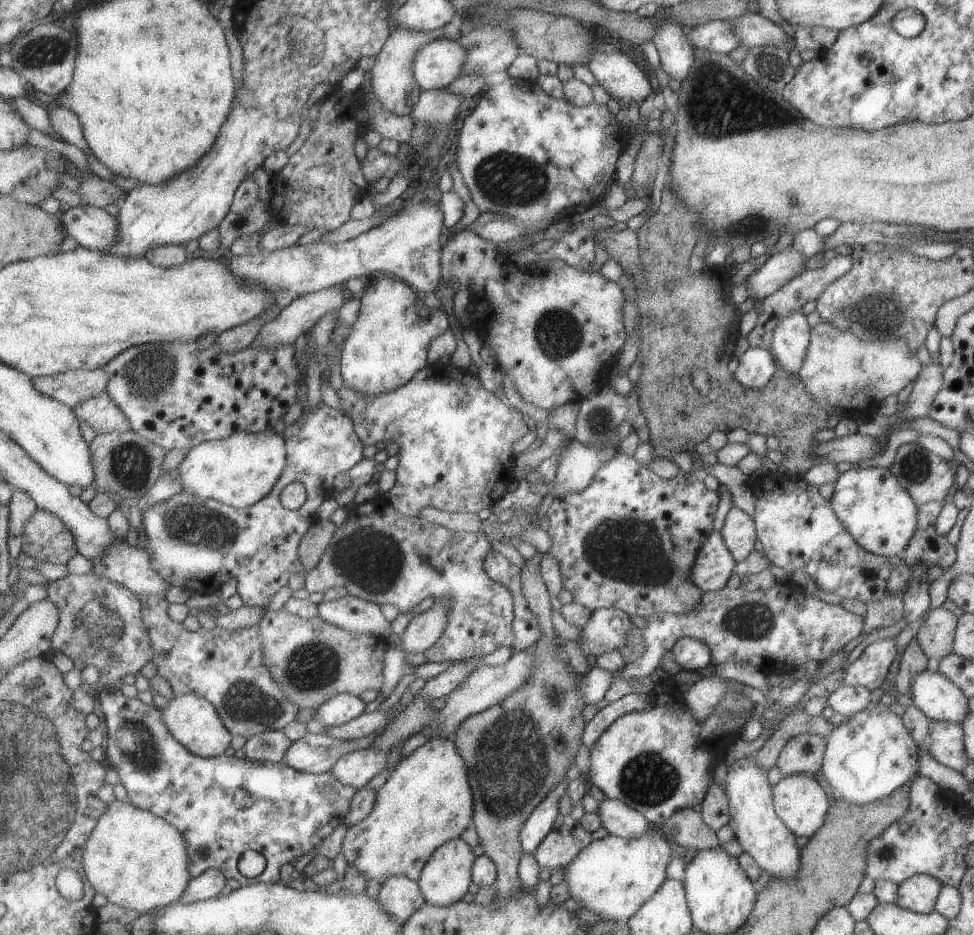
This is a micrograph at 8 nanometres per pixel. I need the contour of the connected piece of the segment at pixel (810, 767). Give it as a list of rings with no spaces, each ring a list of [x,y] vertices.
[[[799,734],[789,738],[776,756],[775,766],[781,776],[815,773],[822,766],[826,740],[813,734]]]

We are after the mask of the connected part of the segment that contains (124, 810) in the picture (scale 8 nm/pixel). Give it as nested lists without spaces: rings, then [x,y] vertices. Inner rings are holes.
[[[114,800],[105,810],[103,818],[93,830],[93,836],[85,844],[83,857],[85,879],[93,884],[96,892],[105,896],[109,903],[140,915],[151,914],[171,902],[179,901],[187,890],[187,884],[193,879],[189,870],[189,846],[177,826],[152,811],[121,800]]]

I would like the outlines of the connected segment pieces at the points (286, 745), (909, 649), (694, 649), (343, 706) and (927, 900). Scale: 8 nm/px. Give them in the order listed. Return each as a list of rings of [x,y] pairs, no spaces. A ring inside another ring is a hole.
[[[282,730],[267,731],[247,740],[243,749],[249,760],[261,763],[284,763],[291,744],[293,744],[291,738]]]
[[[916,637],[912,638],[901,654],[894,690],[903,697],[910,697],[911,680],[913,680],[913,676],[917,676],[919,672],[927,669],[927,662],[928,657],[922,652]]]
[[[689,636],[674,642],[670,652],[683,671],[699,671],[711,664],[711,650],[703,642]]]
[[[344,693],[325,702],[316,710],[315,718],[326,727],[341,727],[365,714],[367,704],[353,694]]]
[[[913,875],[897,885],[895,905],[917,914],[934,909],[941,884],[928,875]]]

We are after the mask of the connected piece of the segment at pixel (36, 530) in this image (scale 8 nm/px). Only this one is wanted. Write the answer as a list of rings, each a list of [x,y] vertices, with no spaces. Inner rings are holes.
[[[37,508],[25,524],[22,552],[27,556],[49,563],[66,565],[73,556],[80,554],[75,536],[59,516],[51,510]]]

